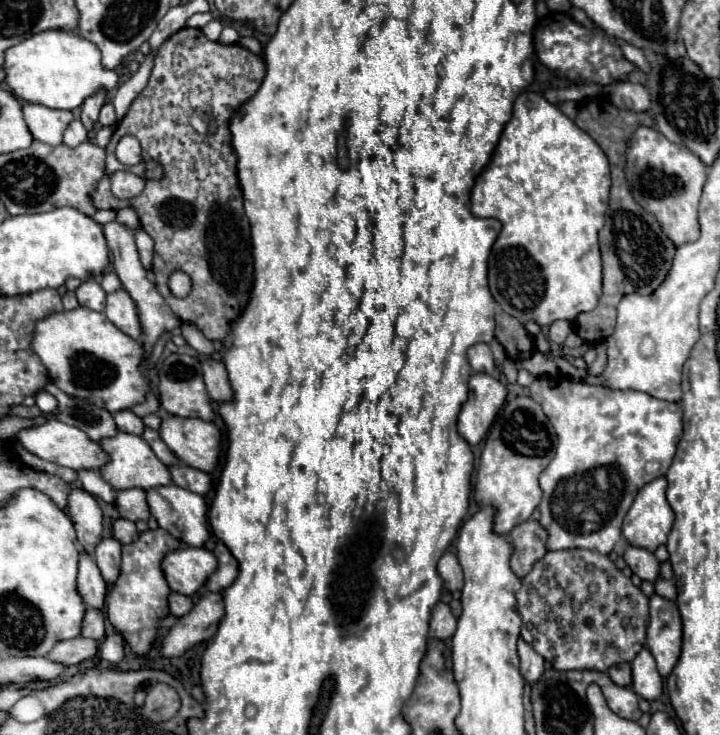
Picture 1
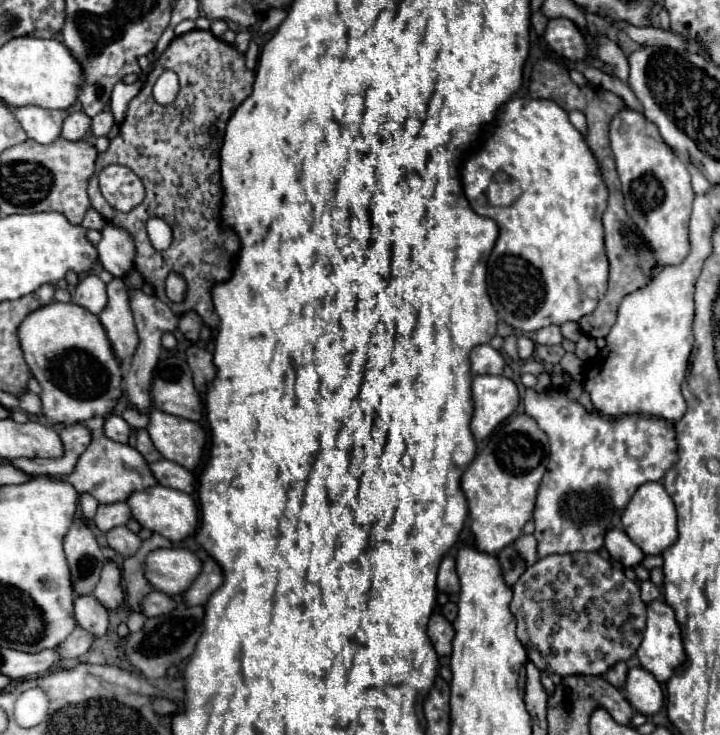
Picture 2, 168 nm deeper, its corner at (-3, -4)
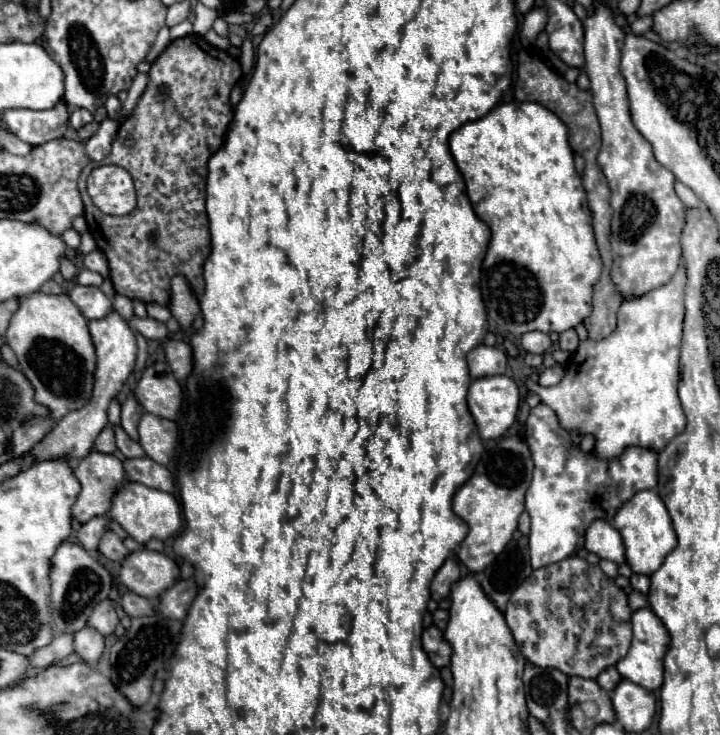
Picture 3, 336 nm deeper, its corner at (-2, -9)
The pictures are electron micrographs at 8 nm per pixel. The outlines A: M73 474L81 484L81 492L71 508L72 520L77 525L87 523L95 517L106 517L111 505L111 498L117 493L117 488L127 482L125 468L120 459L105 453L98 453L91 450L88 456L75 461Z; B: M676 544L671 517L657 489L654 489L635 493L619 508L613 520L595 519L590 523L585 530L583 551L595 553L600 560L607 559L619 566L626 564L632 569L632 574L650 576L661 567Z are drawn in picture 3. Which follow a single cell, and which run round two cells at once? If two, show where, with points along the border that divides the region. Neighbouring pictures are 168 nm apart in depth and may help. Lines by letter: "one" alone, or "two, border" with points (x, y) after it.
A: one
B: two, border (610, 521), (610, 524), (621, 537), (624, 561), (626, 563)

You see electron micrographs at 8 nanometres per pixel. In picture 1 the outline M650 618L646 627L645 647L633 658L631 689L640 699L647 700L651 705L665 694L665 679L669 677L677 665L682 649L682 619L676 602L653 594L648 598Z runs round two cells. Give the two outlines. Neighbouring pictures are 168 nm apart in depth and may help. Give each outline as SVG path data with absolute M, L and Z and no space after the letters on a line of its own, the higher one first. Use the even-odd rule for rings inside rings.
M653 594L648 598L650 618L645 647L653 655L657 671L665 680L677 665L682 649L682 619L676 602Z
M644 647L633 658L630 665L632 668L631 689L640 699L647 700L651 705L655 704L654 700L661 696L661 692L663 696L665 694L665 680L657 671L653 655Z

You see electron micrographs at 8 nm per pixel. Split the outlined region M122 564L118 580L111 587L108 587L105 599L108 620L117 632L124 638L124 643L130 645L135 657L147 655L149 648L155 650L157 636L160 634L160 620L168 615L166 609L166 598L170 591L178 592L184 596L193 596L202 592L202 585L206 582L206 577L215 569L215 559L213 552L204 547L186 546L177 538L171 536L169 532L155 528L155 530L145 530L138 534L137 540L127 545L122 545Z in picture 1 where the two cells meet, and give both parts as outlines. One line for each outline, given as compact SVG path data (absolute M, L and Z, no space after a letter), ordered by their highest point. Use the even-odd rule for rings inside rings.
M155 528L138 534L137 540L122 545L122 564L118 580L108 587L105 599L108 620L117 632L124 638L124 643L130 645L135 657L147 655L149 648L155 650L157 636L160 634L160 620L168 615L166 598L170 593L165 577L162 577L162 555L178 550L183 543L171 536L169 532Z
M182 545L162 555L161 571L170 591L184 596L202 592L206 577L215 569L213 552L204 547Z

